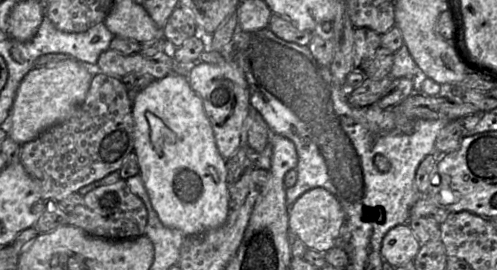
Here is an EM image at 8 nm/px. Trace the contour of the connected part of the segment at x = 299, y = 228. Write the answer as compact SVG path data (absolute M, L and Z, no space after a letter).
M315 187L301 195L289 208L289 230L294 232L307 248L329 251L345 223L345 213L338 200L325 188Z

